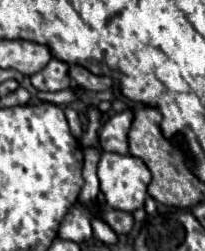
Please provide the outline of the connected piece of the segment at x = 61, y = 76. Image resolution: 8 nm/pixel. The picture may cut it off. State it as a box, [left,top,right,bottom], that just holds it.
[31,59,71,91]

